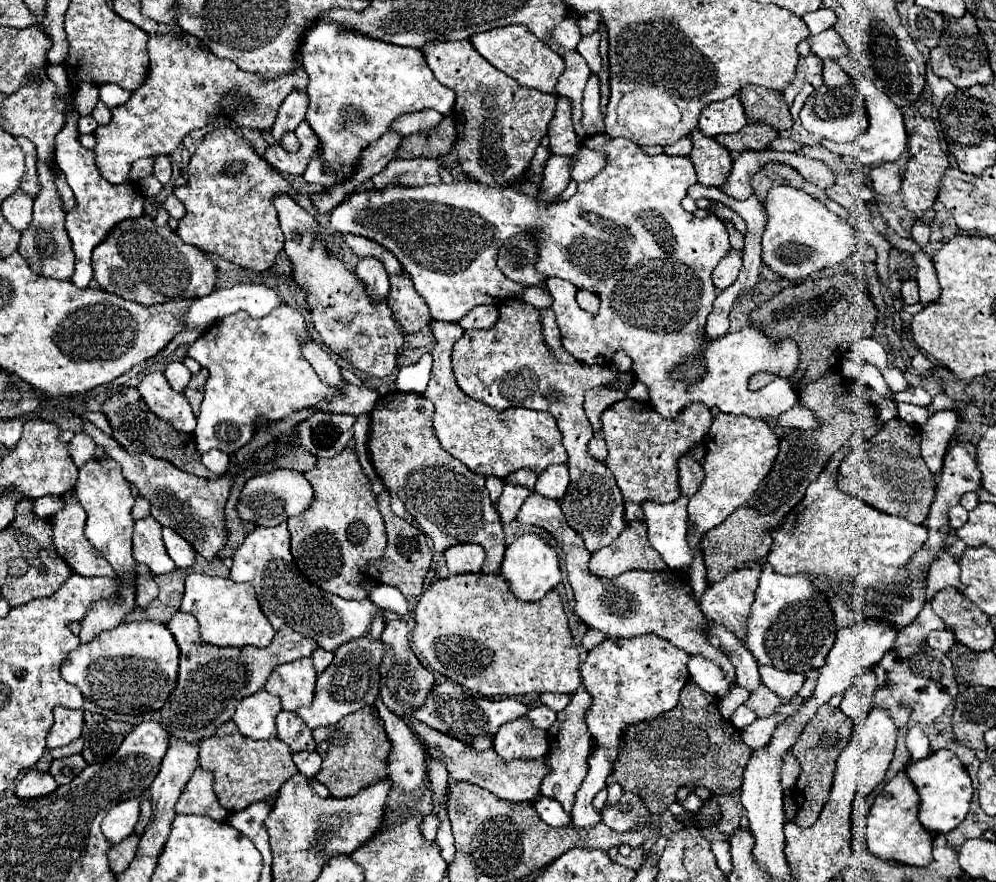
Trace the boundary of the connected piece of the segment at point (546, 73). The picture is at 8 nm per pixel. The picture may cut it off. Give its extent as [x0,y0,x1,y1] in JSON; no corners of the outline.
[471,26,565,92]

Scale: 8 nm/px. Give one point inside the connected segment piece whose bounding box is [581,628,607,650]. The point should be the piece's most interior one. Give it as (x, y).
(592, 637)

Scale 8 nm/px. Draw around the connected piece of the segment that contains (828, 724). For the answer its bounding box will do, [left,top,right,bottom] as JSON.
[791,704,853,828]

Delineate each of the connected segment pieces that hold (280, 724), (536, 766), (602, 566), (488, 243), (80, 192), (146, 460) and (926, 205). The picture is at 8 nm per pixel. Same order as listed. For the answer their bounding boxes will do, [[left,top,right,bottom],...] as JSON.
[[275,712,315,752],[411,720,547,802],[589,522,665,580],[331,134,799,421],[55,112,143,288],[83,424,231,562],[901,116,949,218]]

